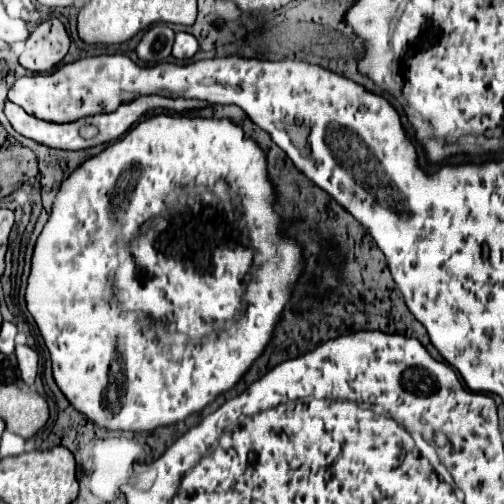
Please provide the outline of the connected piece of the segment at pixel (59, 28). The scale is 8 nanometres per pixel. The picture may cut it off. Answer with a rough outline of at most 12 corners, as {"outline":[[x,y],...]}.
{"outline":[[58,18],[28,36],[20,64],[48,72],[62,62],[70,38]]}

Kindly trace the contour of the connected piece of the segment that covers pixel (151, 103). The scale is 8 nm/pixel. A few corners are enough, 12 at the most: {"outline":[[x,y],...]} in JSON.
{"outline":[[140,96],[110,114],[54,124],[6,100],[4,114],[24,138],[80,150],[126,134],[164,108],[192,112],[206,100]]}

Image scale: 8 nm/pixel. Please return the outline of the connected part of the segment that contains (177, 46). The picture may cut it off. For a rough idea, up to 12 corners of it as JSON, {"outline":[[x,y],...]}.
{"outline":[[176,32],[172,56],[190,60],[198,40],[188,32]]}

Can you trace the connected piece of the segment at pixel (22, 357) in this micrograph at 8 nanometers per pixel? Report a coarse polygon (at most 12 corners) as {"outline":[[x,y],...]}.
{"outline":[[16,346],[18,368],[26,384],[38,374],[38,354],[30,346]]}

